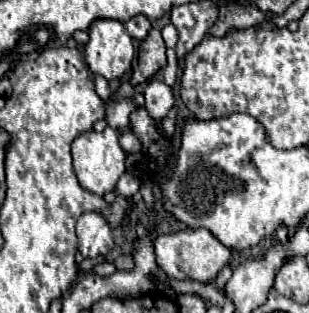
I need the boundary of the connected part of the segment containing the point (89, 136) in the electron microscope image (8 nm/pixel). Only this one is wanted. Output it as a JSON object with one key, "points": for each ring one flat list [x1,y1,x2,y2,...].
{"points":[[106,127,104,131,86,131,82,135,78,135,72,143,72,157,74,157,74,171,76,177,80,181,80,185,94,193,94,195,104,195,108,191,112,191,120,179,120,175,126,171,124,167,124,159,126,153,122,151,120,143,118,143,118,133,112,127]]}

